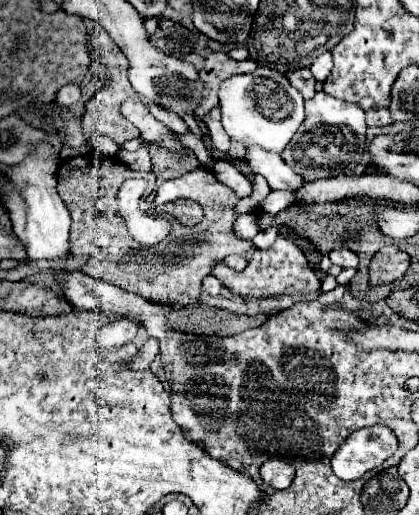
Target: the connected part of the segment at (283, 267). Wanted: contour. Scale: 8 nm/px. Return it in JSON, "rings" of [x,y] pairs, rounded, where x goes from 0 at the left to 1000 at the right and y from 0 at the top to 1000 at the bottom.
{"rings":[[[663,460],[654,476],[635,487],[606,487],[601,507],[578,530],[554,526],[535,511],[520,511],[506,522],[506,534],[530,546],[539,561],[554,569],[573,569],[578,577],[654,577],[654,573],[702,573],[702,569],[759,569],[764,546],[754,530],[735,518],[730,495],[702,476],[692,460]]]}

